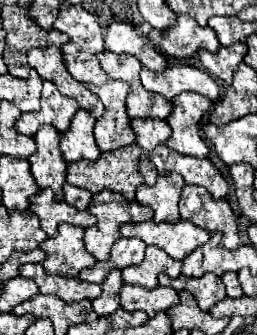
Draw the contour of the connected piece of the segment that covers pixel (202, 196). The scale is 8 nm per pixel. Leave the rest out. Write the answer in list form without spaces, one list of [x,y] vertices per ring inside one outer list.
[[[186,186],[182,190],[180,198],[180,216],[186,220],[192,220],[196,226],[208,230],[208,232],[222,232],[224,234],[224,246],[238,248],[238,226],[232,214],[230,204],[220,198],[214,200],[208,196],[208,192],[200,186]]]

